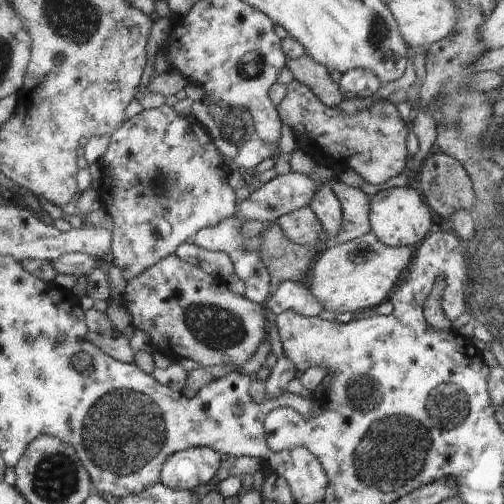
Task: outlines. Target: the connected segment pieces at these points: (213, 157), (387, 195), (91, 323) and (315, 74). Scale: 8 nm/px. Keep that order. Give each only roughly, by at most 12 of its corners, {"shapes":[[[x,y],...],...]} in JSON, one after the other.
{"shapes":[[[165,104],[110,136],[97,191],[128,281],[234,214],[226,161]],[[414,184],[369,196],[369,232],[388,247],[425,237],[431,213]],[[86,310],[89,340],[124,363],[135,363],[129,338],[105,312]],[[309,55],[285,59],[295,82],[325,106],[344,99],[327,70]]]}

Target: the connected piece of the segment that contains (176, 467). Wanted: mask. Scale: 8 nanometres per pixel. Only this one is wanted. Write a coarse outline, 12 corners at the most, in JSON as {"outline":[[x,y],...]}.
{"outline":[[195,447],[171,456],[163,484],[195,489],[216,474],[223,458]]}

